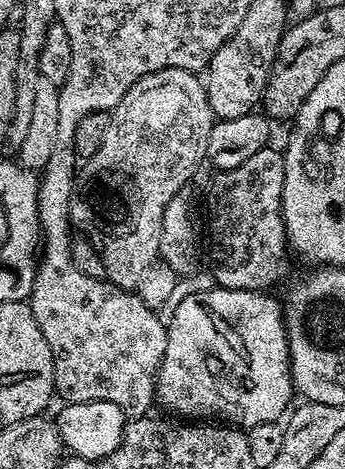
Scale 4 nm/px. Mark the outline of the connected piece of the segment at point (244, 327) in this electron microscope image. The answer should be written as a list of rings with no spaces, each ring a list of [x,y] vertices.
[[[214,287],[202,293],[184,294],[180,298],[181,302],[178,300],[172,306],[172,309],[174,308],[173,318],[168,318],[167,321],[167,328],[169,330],[169,334],[167,335],[167,351],[163,355],[161,366],[157,372],[156,395],[156,400],[160,404],[162,401],[173,412],[170,414],[176,415],[181,419],[212,419],[214,422],[228,423],[230,426],[240,427],[245,431],[251,427],[255,427],[259,423],[281,421],[286,416],[287,410],[290,408],[289,400],[295,397],[293,375],[289,370],[289,340],[287,339],[287,331],[285,330],[285,315],[282,302],[278,298],[276,301],[275,298],[269,296],[273,295],[265,291]]]

